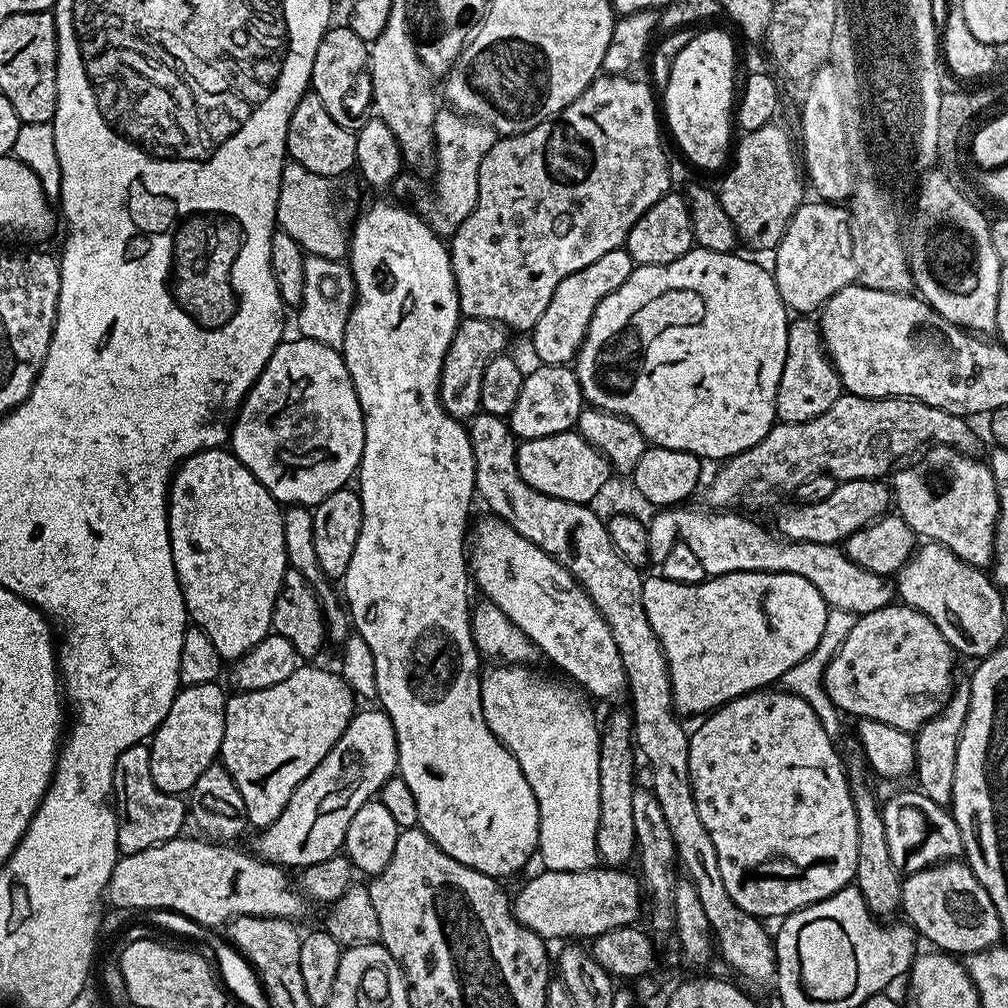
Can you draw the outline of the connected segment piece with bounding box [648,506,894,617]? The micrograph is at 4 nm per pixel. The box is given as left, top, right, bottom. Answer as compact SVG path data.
M672 506L660 510L648 524L650 534L650 557L653 561L660 560L672 552L676 543L685 544L688 552L700 563L705 577L725 576L731 572L785 572L798 574L798 578L806 578L822 594L829 608L846 610L857 617L865 616L868 612L882 610L887 604L893 603L894 588L885 577L874 574L862 566L858 566L844 553L843 547L835 544L822 545L818 542L792 541L781 538L775 531L767 532L760 524L747 520L736 510L705 510L688 508L689 506Z

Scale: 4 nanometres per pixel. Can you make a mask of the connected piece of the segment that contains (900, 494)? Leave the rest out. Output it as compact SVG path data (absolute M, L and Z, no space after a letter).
M944 444L929 447L916 459L908 462L913 464L905 463L891 473L890 488L894 493L895 511L906 522L906 526L910 526L910 530L916 532L917 537L933 544L946 546L954 554L958 554L962 562L970 566L987 569L993 563L996 554L996 523L998 522L998 490L991 467L985 461L983 464L982 461L976 460L980 458L975 455L955 452L953 448L947 448Z

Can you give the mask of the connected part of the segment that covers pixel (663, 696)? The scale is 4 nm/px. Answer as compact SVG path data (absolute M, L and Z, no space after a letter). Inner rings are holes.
M479 411L467 425L470 446L474 450L474 482L476 496L484 499L489 513L505 520L522 538L534 542L550 558L554 558L586 590L586 594L598 606L606 626L618 642L618 654L622 654L622 666L626 677L627 695L632 695L632 722L634 744L639 755L648 759L648 772L652 775L650 791L658 798L666 826L670 826L670 838L674 838L676 859L683 875L691 880L706 910L708 927L712 929L718 956L721 956L740 975L739 983L745 989L771 989L776 982L776 945L770 932L763 928L761 917L746 914L730 898L726 882L722 882L722 870L718 870L718 854L702 818L698 806L694 806L694 790L690 782L689 733L684 732L672 702L672 683L668 677L668 663L658 634L650 626L644 609L642 590L645 577L610 542L607 523L595 512L595 507L566 502L562 498L550 498L522 482L518 474L516 450L518 437L503 416Z

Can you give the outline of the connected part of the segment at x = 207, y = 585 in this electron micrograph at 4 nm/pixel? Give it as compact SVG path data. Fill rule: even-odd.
M223 447L205 448L202 452L195 452L192 456L180 461L175 469L168 489L168 537L172 547L174 566L178 574L180 589L184 595L184 605L188 608L188 615L195 627L202 629L210 639L213 640L214 649L217 650L224 662L235 662L250 651L262 638L266 638L272 632L272 615L274 614L274 602L278 598L278 590L282 586L282 578L289 572L288 559L286 558L286 546L282 526L284 525L284 514L281 505L268 493L266 486L246 470L246 466L232 455L231 451Z

